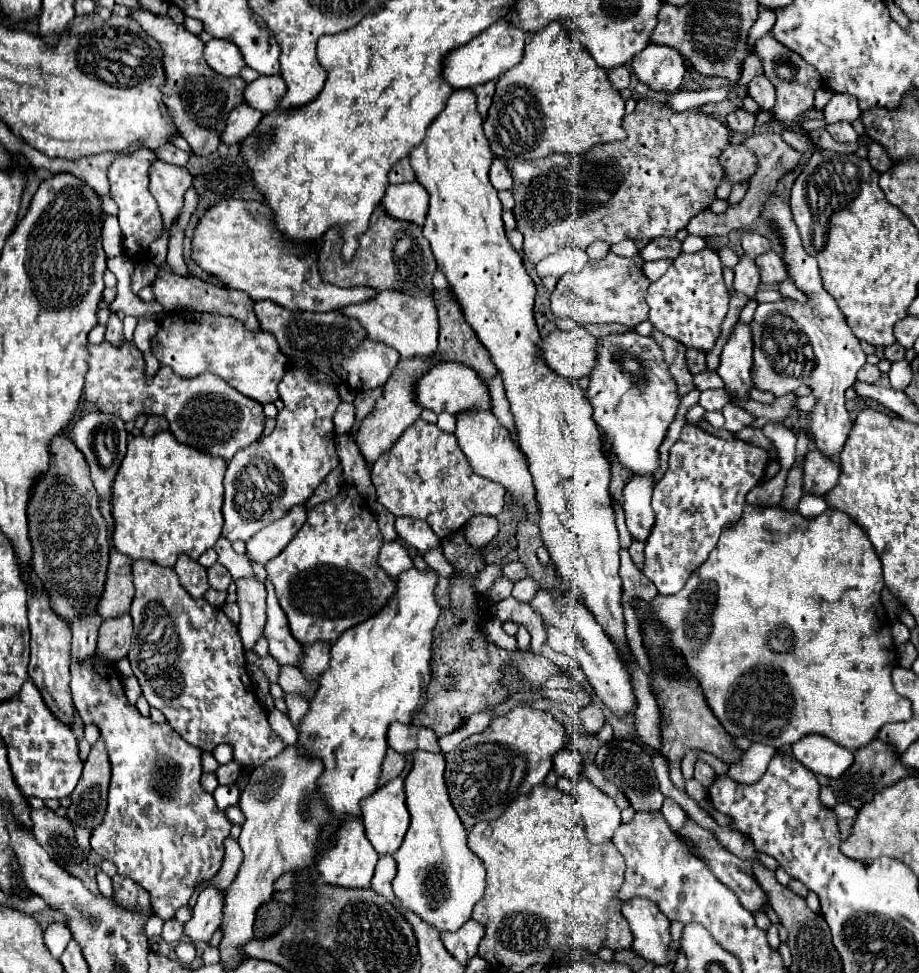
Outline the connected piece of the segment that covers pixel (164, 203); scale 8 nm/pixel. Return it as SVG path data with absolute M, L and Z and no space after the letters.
M163 161L151 165L151 183L149 189L159 205L159 211L165 221L165 229L171 231L183 209L183 195L191 187L191 173L185 167L175 167Z

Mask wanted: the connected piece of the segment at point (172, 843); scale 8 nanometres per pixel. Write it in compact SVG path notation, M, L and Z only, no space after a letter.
M97 655L91 657L91 659L85 659L85 661L77 661L71 665L71 691L73 691L73 703L83 719L83 723L93 723L99 727L101 731L101 739L105 741L107 745L107 755L109 755L109 761L111 761L111 783L109 783L109 805L107 805L107 813L103 817L103 823L93 829L93 835L91 835L91 847L93 851L97 851L103 859L115 863L119 875L125 875L125 877L131 877L135 883L139 883L143 889L149 891L151 895L151 905L155 909L155 913L161 917L161 919L171 919L175 917L175 911L181 907L181 905L187 905L187 901L191 899L193 891L195 891L195 885L199 881L205 881L205 879L211 879L219 869L221 869L221 863L223 863L223 857L225 857L225 851L223 851L223 841L229 837L229 829L231 829L231 823L229 819L225 817L223 811L217 809L217 803L213 799L211 793L207 793L199 779L201 779L201 755L203 751L189 745L185 739L179 737L179 733L171 727L171 725L157 725L151 721L151 717L143 717L135 705L131 705L125 697L125 691L123 691L123 681L117 673L115 667L111 667L113 663L111 661L105 661L105 657Z

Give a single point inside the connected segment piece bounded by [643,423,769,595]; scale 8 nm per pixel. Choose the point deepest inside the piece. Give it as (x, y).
(704, 489)

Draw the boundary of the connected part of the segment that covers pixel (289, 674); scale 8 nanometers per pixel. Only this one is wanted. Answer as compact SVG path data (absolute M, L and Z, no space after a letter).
M283 665L281 671L279 671L279 679L277 679L279 687L285 691L285 693L305 693L305 695L313 695L317 685L315 683L309 683L305 681L305 677L301 675L301 671L293 665Z

